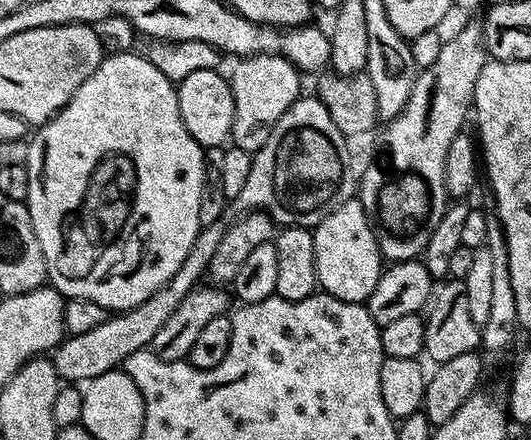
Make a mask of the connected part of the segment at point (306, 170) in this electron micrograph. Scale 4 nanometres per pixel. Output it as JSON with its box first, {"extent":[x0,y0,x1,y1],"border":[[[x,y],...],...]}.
{"extent":[232,95,356,229],"border":[[[303,95],[276,122],[268,142],[253,153],[248,182],[232,201],[235,213],[265,210],[275,225],[313,229],[332,210],[356,192],[356,177],[348,162],[346,135],[336,128],[324,102],[317,95]]]}

